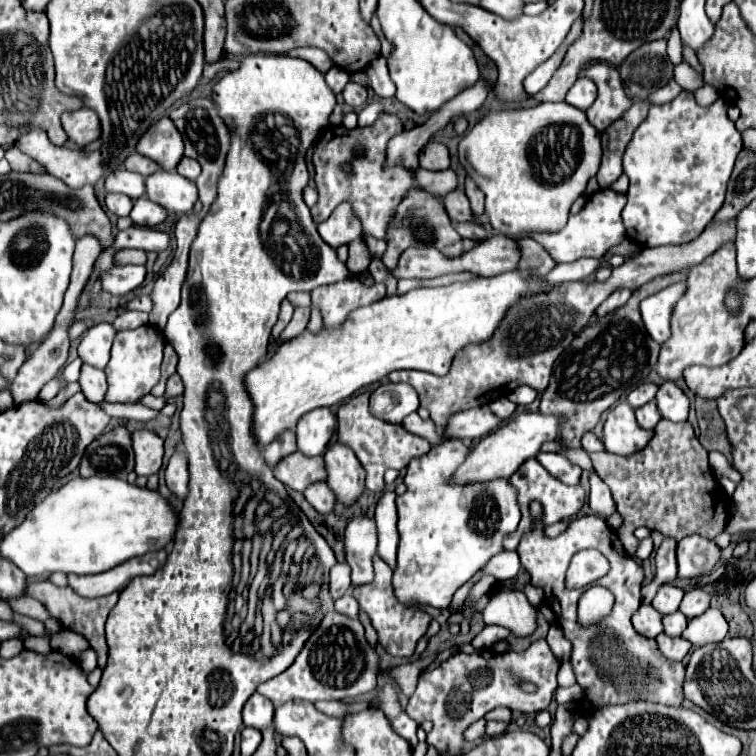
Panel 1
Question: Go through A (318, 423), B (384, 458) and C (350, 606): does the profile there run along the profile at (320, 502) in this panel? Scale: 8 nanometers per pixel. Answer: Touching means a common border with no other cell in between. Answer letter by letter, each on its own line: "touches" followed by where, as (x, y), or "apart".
A: apart
B: apart
C: apart

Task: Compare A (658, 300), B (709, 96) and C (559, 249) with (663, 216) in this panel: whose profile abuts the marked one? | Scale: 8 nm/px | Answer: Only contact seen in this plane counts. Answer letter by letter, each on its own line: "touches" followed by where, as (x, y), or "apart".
A: apart
B: touches (700, 105)
C: touches (621, 216)

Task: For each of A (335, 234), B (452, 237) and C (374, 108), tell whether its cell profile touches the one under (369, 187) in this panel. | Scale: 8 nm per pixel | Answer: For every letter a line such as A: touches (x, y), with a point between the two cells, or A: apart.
A: touches (353, 213)
B: touches (396, 211)
C: touches (372, 123)

